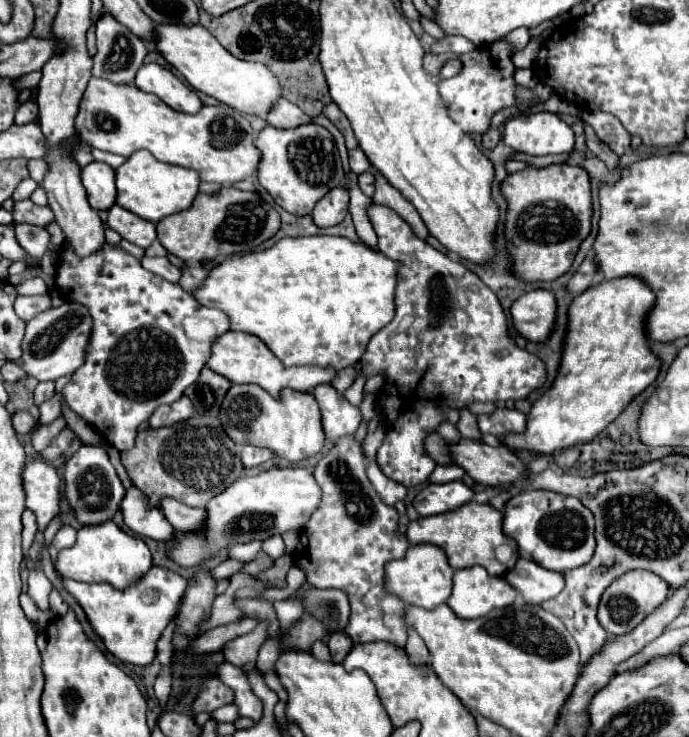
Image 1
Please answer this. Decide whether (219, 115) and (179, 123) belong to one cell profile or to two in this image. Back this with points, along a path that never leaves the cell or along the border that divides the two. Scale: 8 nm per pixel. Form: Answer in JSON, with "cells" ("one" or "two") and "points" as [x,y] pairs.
{"cells":"one","points":[[219,113],[210,113]]}

